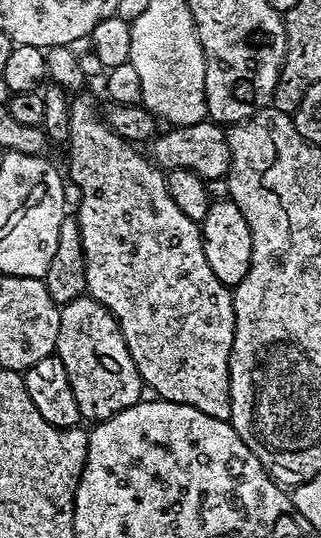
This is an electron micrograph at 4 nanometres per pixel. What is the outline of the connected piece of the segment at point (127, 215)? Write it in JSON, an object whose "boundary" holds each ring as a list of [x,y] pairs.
{"boundary":[[[80,94],[75,97],[68,105],[68,130],[66,133],[68,139],[68,172],[66,168],[66,176],[69,181],[72,180],[80,187],[80,205],[76,208],[74,219],[80,226],[80,237],[82,238],[82,250],[84,251],[84,286],[87,295],[93,296],[95,300],[102,306],[106,306],[110,310],[110,314],[114,314],[114,318],[118,322],[118,326],[122,330],[122,338],[126,338],[126,346],[130,350],[130,358],[134,358],[134,366],[138,370],[141,381],[145,385],[148,384],[153,388],[155,395],[161,400],[169,400],[170,402],[178,402],[186,406],[194,406],[194,410],[202,410],[202,414],[210,414],[210,418],[218,418],[219,420],[231,421],[230,414],[230,350],[234,346],[234,302],[232,301],[232,288],[227,284],[218,282],[218,274],[214,274],[214,270],[210,270],[210,262],[206,262],[206,250],[204,249],[204,238],[202,235],[202,228],[197,221],[192,217],[187,216],[178,208],[174,198],[170,196],[170,191],[167,190],[167,182],[165,180],[165,173],[147,155],[144,156],[137,150],[129,141],[123,140],[118,134],[114,134],[114,130],[110,130],[104,125],[103,119],[98,115],[98,108],[96,112],[96,104],[88,97],[88,94]]]}

